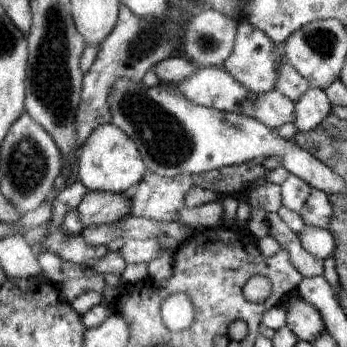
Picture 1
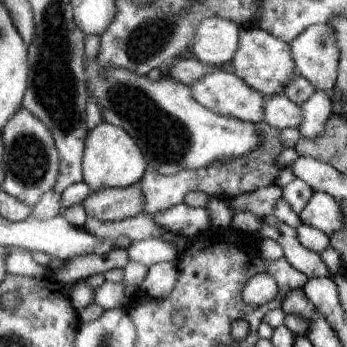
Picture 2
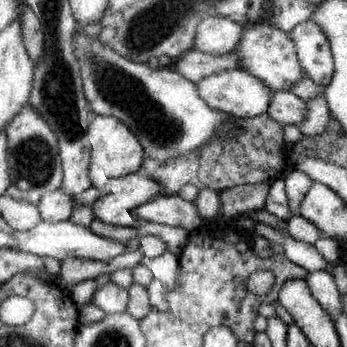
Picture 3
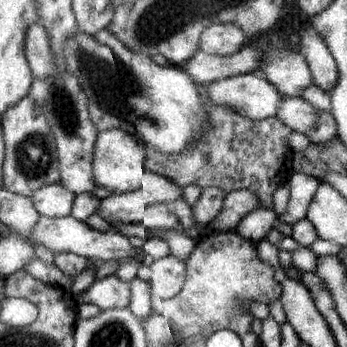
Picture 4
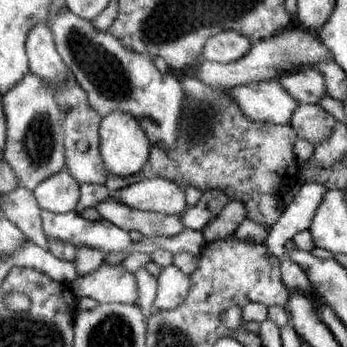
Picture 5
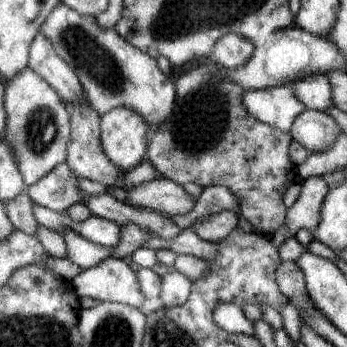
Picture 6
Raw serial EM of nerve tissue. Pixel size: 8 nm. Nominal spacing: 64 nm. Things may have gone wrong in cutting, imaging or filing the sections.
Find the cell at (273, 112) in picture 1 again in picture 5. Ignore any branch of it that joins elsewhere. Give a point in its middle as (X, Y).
(313, 124)

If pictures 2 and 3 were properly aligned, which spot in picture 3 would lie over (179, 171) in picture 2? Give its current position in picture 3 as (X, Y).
(176, 164)

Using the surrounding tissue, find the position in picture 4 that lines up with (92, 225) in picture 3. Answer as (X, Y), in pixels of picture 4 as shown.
(91, 226)

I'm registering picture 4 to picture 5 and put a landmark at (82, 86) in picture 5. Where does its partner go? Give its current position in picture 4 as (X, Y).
(83, 96)

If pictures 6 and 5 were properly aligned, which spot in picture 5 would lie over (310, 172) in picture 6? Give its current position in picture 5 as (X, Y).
(312, 173)

